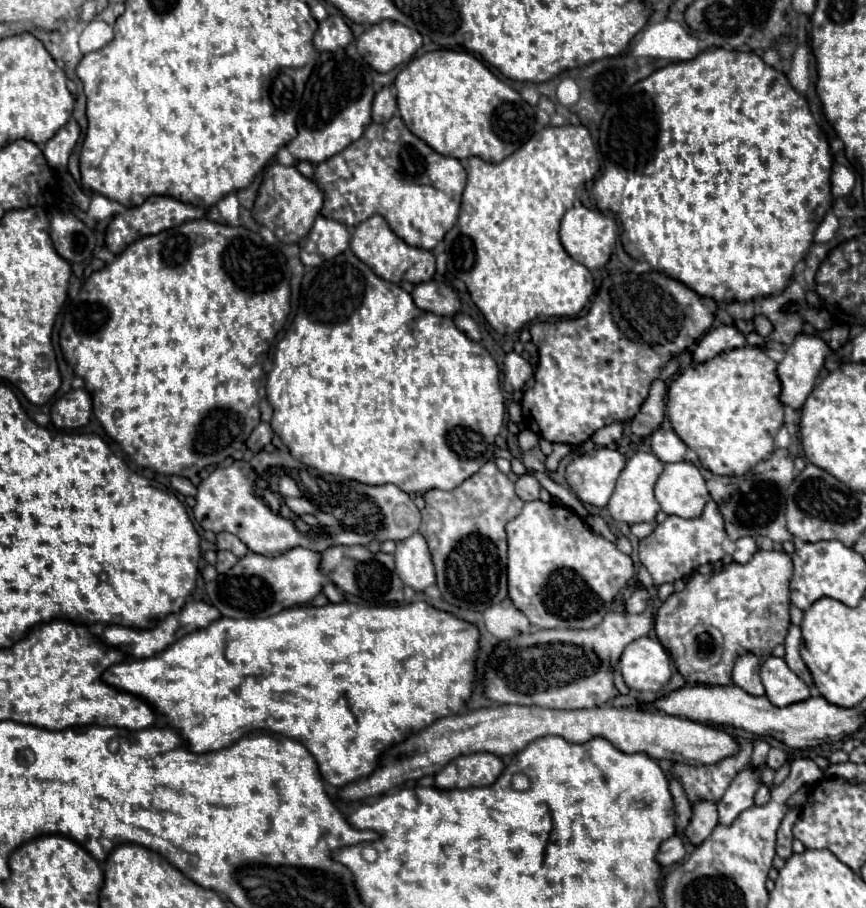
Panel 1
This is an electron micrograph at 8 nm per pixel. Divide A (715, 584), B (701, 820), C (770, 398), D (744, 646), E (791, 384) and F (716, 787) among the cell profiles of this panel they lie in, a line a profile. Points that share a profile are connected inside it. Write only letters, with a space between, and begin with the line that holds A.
A D
B
C
E
F

